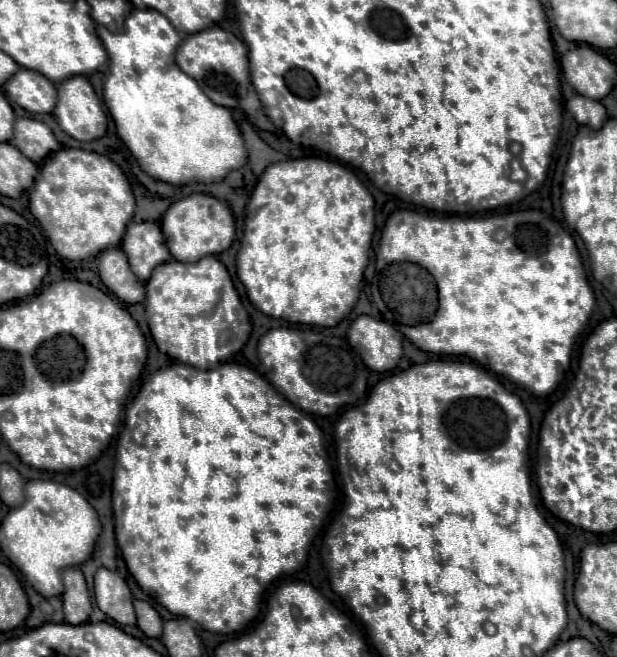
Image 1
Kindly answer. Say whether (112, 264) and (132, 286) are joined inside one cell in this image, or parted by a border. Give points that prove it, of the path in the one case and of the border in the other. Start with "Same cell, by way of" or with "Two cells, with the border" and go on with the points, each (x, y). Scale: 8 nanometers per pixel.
Same cell, by way of (117, 287)

